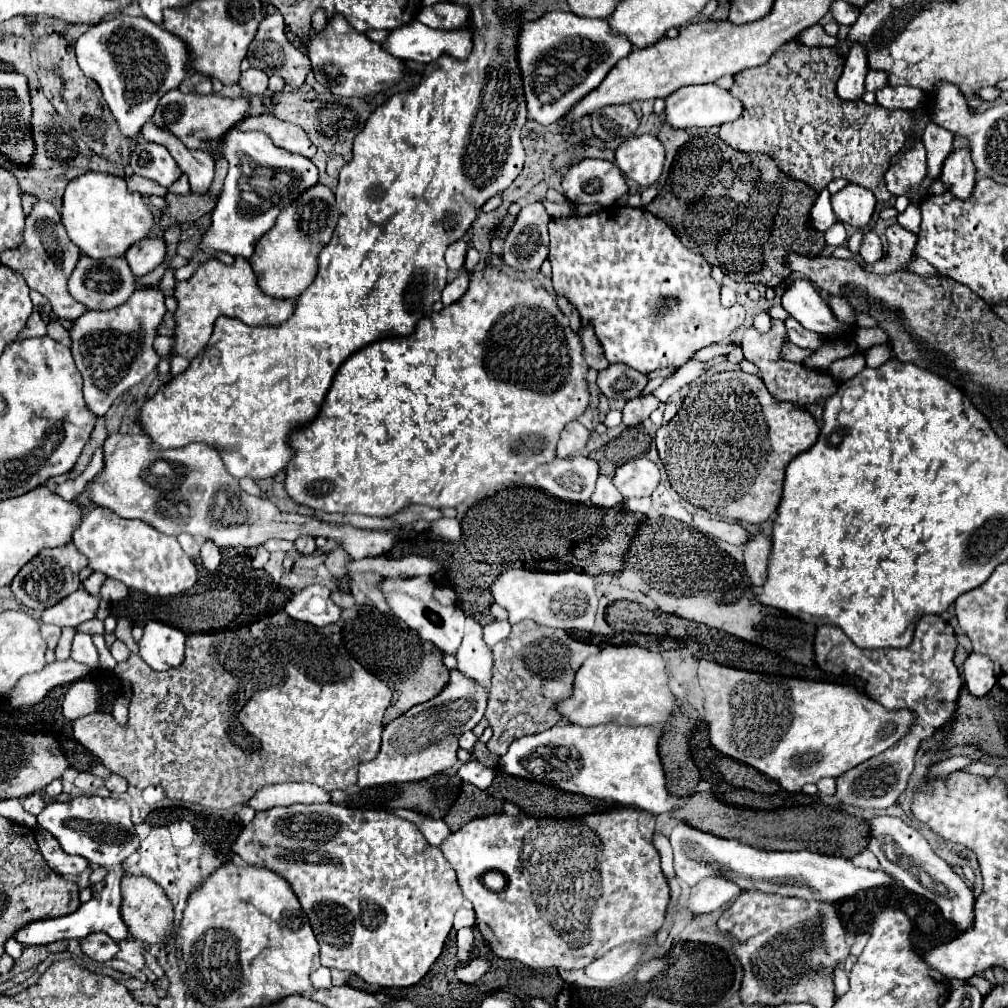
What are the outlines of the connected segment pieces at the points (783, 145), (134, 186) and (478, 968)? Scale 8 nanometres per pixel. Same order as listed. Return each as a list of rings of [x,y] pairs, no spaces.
[[[796,41],[784,43],[782,49],[778,49],[762,67],[752,67],[736,75],[734,87],[730,91],[742,101],[744,113],[740,119],[724,123],[720,127],[720,137],[738,151],[762,151],[772,155],[786,175],[808,183],[816,191],[822,191],[832,179],[844,177],[850,183],[858,183],[870,189],[878,201],[888,201],[890,191],[886,189],[884,173],[888,171],[892,157],[896,157],[908,141],[908,135],[914,129],[914,121],[908,111],[892,111],[876,103],[868,105],[862,99],[842,101],[836,97],[836,79],[840,77],[840,71],[842,59],[836,51],[824,47],[810,49]]]
[[[130,175],[126,179],[126,183],[128,183],[130,191],[136,191],[136,193],[140,193],[144,197],[148,197],[148,195],[166,195],[166,187],[162,187],[162,185],[154,183],[154,181],[148,181],[144,177],[138,177],[138,175]]]
[[[482,957],[470,959],[466,965],[458,965],[458,967],[456,967],[458,979],[460,979],[462,983],[476,983],[486,971],[488,971],[488,963],[486,963]]]

